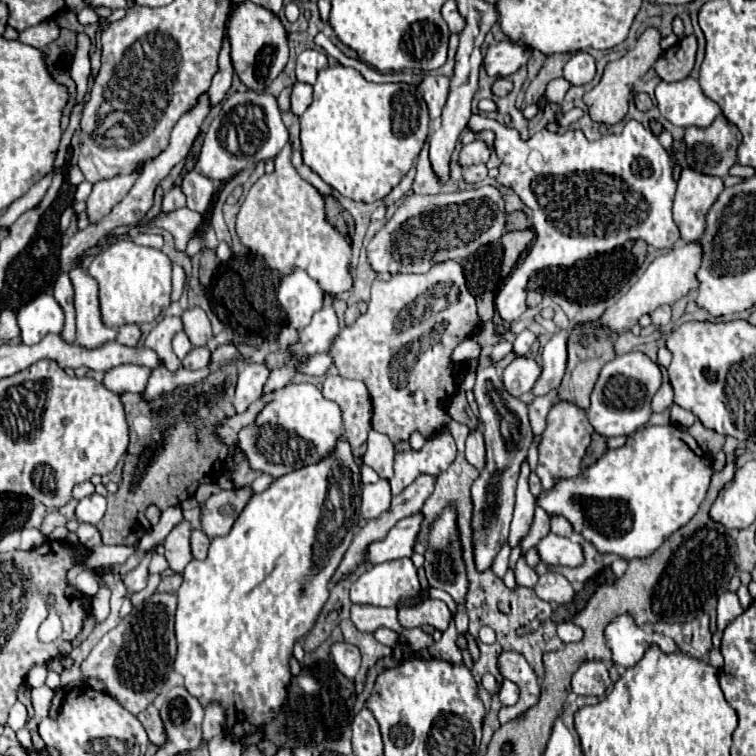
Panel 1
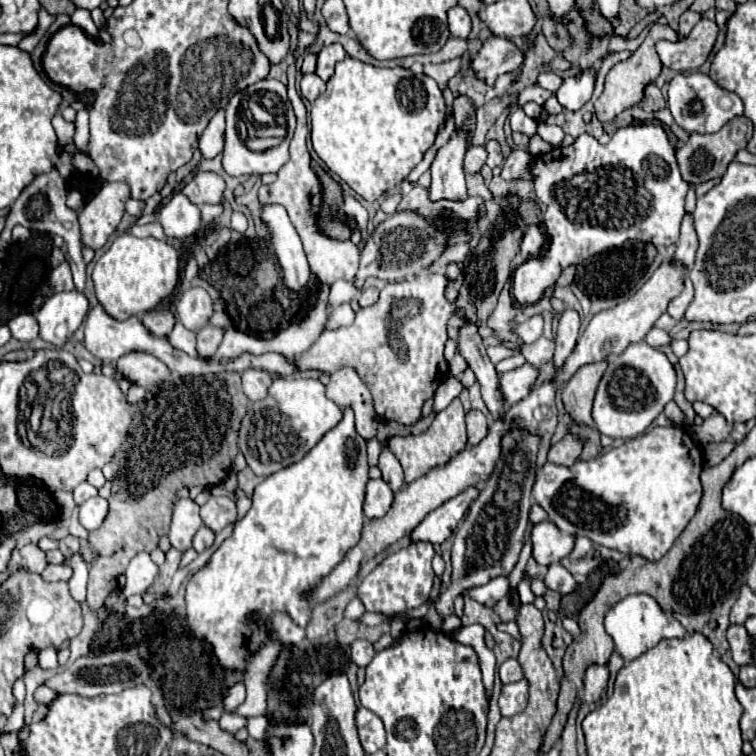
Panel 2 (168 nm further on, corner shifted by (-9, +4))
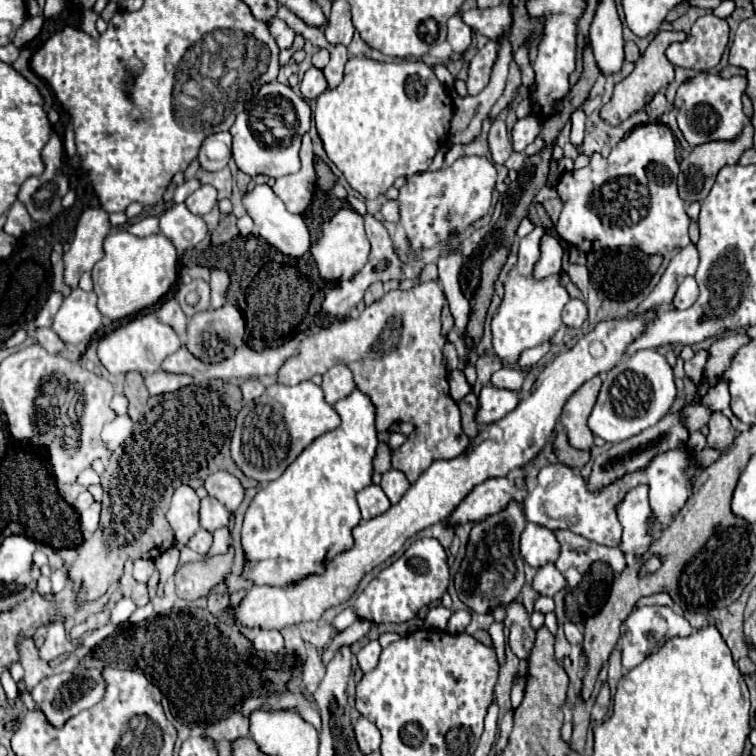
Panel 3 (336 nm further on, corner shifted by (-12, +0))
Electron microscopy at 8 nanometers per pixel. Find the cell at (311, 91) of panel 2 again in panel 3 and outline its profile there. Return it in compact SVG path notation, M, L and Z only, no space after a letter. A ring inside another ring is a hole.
M310 67L310 69L304 73L304 77L302 77L300 89L302 89L302 97L304 97L306 101L316 99L320 93L324 93L324 91L328 89L328 85L326 85L326 79L324 79L322 69Z

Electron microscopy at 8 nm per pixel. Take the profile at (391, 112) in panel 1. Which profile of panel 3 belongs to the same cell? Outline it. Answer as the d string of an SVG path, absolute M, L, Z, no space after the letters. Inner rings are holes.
M350 57L344 81L318 97L314 121L330 161L364 199L384 195L398 177L422 173L448 139L452 97L422 61L380 63Z

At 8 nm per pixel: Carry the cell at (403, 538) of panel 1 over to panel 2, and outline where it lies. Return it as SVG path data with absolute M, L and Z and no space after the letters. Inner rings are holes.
M473 487L465 489L461 495L445 501L441 507L431 511L411 533L411 543L417 541L429 541L429 543L443 543L453 535L459 521L463 519L467 507L477 497L477 491Z

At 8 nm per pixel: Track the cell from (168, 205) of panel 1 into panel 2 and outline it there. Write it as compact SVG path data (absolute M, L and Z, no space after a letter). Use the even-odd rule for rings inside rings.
M175 193L161 209L159 209L159 223L165 229L165 235L187 239L197 233L201 225L199 207L193 205L183 193Z

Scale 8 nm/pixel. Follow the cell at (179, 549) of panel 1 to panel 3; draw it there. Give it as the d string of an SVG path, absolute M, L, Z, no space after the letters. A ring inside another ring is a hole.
M180 485L174 491L166 519L170 521L170 525L176 533L176 547L178 549L182 549L186 545L186 541L200 529L198 507L200 507L200 499L192 487Z

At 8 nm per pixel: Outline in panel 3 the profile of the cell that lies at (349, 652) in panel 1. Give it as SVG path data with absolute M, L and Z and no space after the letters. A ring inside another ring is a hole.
M370 641L368 645L364 645L364 647L360 649L360 653L356 655L360 669L362 669L364 673L366 673L366 671L372 671L372 669L378 665L380 653L382 653L382 647L380 647L378 641Z

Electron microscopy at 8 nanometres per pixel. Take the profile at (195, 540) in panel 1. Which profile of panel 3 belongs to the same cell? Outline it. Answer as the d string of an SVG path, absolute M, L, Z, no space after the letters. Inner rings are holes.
M200 529L196 535L192 535L190 539L188 539L188 543L186 543L190 549L194 549L194 551L198 551L198 553L208 553L208 549L210 549L210 545L212 545L212 533L210 531L206 531L206 529Z

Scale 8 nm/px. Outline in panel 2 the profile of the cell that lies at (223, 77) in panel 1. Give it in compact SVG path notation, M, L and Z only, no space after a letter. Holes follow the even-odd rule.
M219 109L209 121L203 137L201 137L201 153L205 157L215 157L223 147L223 129L225 129L225 111Z

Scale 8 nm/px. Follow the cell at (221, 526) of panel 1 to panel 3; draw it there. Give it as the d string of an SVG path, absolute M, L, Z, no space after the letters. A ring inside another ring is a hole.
M204 497L200 501L200 527L206 531L216 531L220 527L226 527L230 521L230 513L226 507L214 499L214 497Z

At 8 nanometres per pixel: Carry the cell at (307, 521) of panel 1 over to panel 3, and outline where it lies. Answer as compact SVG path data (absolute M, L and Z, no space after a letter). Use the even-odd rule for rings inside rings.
M354 389L348 397L334 405L340 415L340 425L320 437L316 437L288 469L276 479L262 487L252 499L242 527L242 545L246 551L246 571L244 575L256 585L276 585L286 587L298 579L324 571L328 559L334 559L340 551L352 547L352 529L360 523L360 509L356 503L356 493L372 483L372 461L378 449L376 437L376 409L366 393Z

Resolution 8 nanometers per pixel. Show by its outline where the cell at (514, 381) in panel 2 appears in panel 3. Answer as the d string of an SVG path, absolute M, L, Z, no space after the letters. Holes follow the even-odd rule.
M492 385L482 387L482 391L478 395L476 423L478 425L488 425L488 423L494 423L494 421L506 417L510 411L516 409L518 401L520 401L520 397L514 391L496 389Z

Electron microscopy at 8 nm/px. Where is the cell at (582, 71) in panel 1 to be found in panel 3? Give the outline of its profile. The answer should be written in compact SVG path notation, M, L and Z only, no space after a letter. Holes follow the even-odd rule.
M582 109L572 113L572 133L570 133L570 143L574 147L580 147L584 143L584 135L586 135L586 115Z

